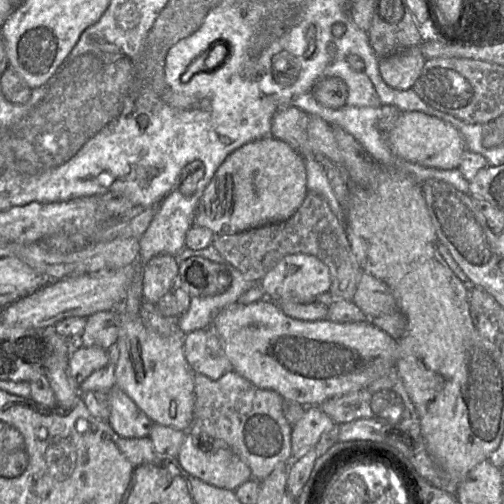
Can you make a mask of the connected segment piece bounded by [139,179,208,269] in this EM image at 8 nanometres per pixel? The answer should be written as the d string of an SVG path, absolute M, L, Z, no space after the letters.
M201 179L197 183L195 192L190 196L185 196L180 192L179 188L174 188L157 206L157 211L153 219L139 238L142 269L153 257L161 254L175 256L185 247L186 233L192 227L195 212L199 200L208 185L207 182L208 180Z

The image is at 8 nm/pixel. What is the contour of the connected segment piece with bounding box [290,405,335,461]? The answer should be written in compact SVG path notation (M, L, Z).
M319 405L305 407L302 418L292 426L290 461L297 461L313 449L322 435L335 425Z

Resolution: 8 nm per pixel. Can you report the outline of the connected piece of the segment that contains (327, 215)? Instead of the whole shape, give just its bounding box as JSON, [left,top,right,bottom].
[211,192,363,300]

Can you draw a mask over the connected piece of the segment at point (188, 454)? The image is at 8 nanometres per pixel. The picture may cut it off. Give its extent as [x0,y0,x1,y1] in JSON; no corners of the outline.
[177,432,252,491]

